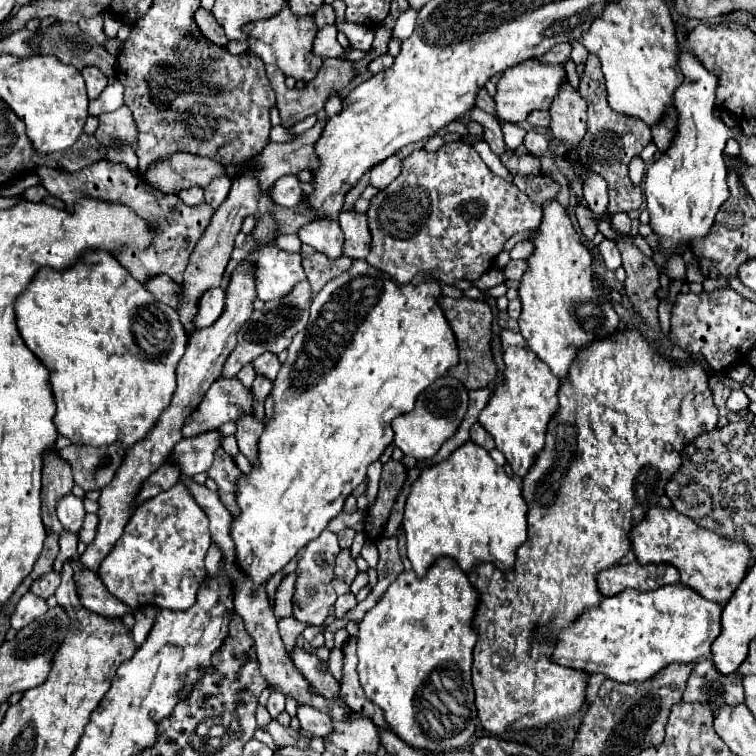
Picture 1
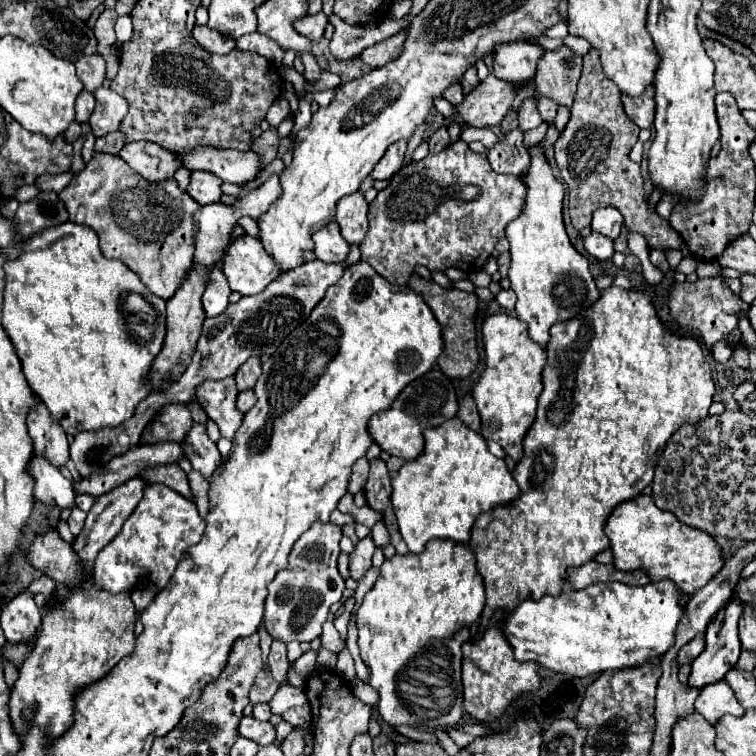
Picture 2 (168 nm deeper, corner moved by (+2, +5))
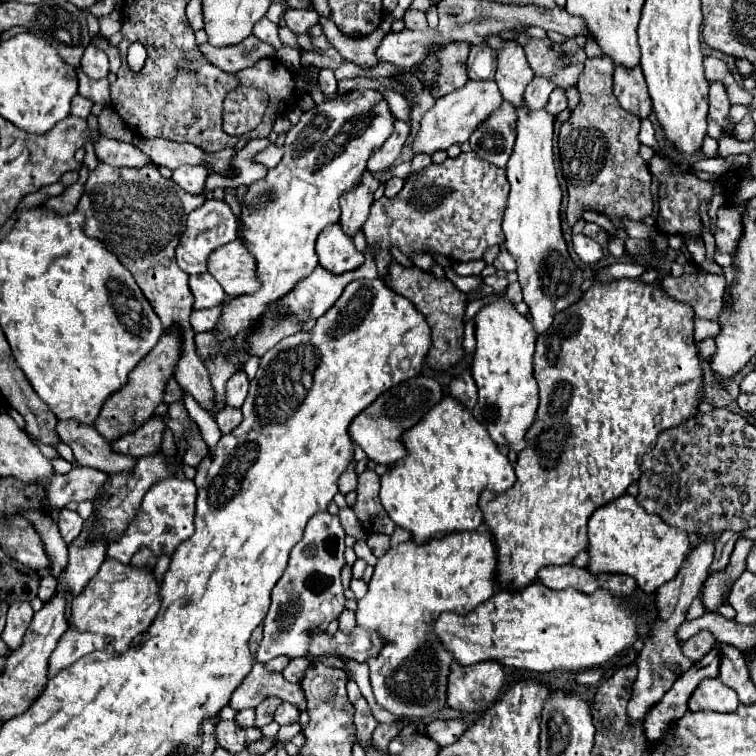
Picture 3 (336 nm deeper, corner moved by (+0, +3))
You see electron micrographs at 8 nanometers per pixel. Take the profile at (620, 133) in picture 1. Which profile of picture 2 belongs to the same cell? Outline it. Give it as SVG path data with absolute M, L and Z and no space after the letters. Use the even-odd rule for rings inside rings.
M592 48L584 56L584 70L572 104L570 122L566 124L554 146L556 166L568 186L572 226L576 230L582 230L590 224L594 210L602 206L612 206L622 214L624 226L630 232L642 234L648 240L650 248L678 248L682 246L680 234L648 204L640 164L634 164L628 158L630 148L638 140L638 132L640 128L622 110L618 86L610 78L606 78L606 74L602 72L598 50Z

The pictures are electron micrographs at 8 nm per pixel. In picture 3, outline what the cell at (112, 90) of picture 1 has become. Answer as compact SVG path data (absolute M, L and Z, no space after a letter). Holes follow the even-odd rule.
M78 94L78 96L72 100L72 110L70 110L72 116L86 120L88 114L90 114L90 110L92 110L92 102L90 102L88 98L84 98L84 96Z

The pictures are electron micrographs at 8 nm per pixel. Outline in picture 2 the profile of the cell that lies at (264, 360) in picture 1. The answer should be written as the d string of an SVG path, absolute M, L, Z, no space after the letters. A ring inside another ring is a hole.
M258 356L246 360L246 364L242 364L242 366L238 368L236 376L234 376L238 392L242 392L242 390L252 390L254 384L256 384L256 380L258 380L258 376L260 376L260 372L262 372L262 370L260 370L260 358L258 358Z

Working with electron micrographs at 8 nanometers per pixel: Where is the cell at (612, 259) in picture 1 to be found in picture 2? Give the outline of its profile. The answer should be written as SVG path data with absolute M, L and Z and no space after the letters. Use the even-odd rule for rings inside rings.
M592 232L590 236L584 238L584 248L590 256L594 256L598 260L608 260L614 254L614 242L606 240L606 236L602 236L598 232Z

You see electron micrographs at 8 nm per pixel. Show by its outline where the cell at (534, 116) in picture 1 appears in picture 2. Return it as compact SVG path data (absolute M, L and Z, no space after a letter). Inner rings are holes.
M540 98L538 100L538 110L540 110L540 116L544 118L544 122L554 122L554 116L556 116L556 110L558 110L558 104L554 104L554 100L546 100L546 98Z

